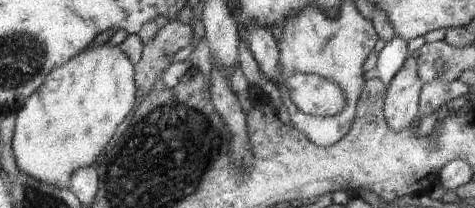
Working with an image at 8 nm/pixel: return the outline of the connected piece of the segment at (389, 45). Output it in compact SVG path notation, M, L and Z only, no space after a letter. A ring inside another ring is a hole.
M400 36L390 39L377 54L376 70L378 70L379 79L384 83L384 86L390 86L392 78L404 66L409 55L408 42Z

